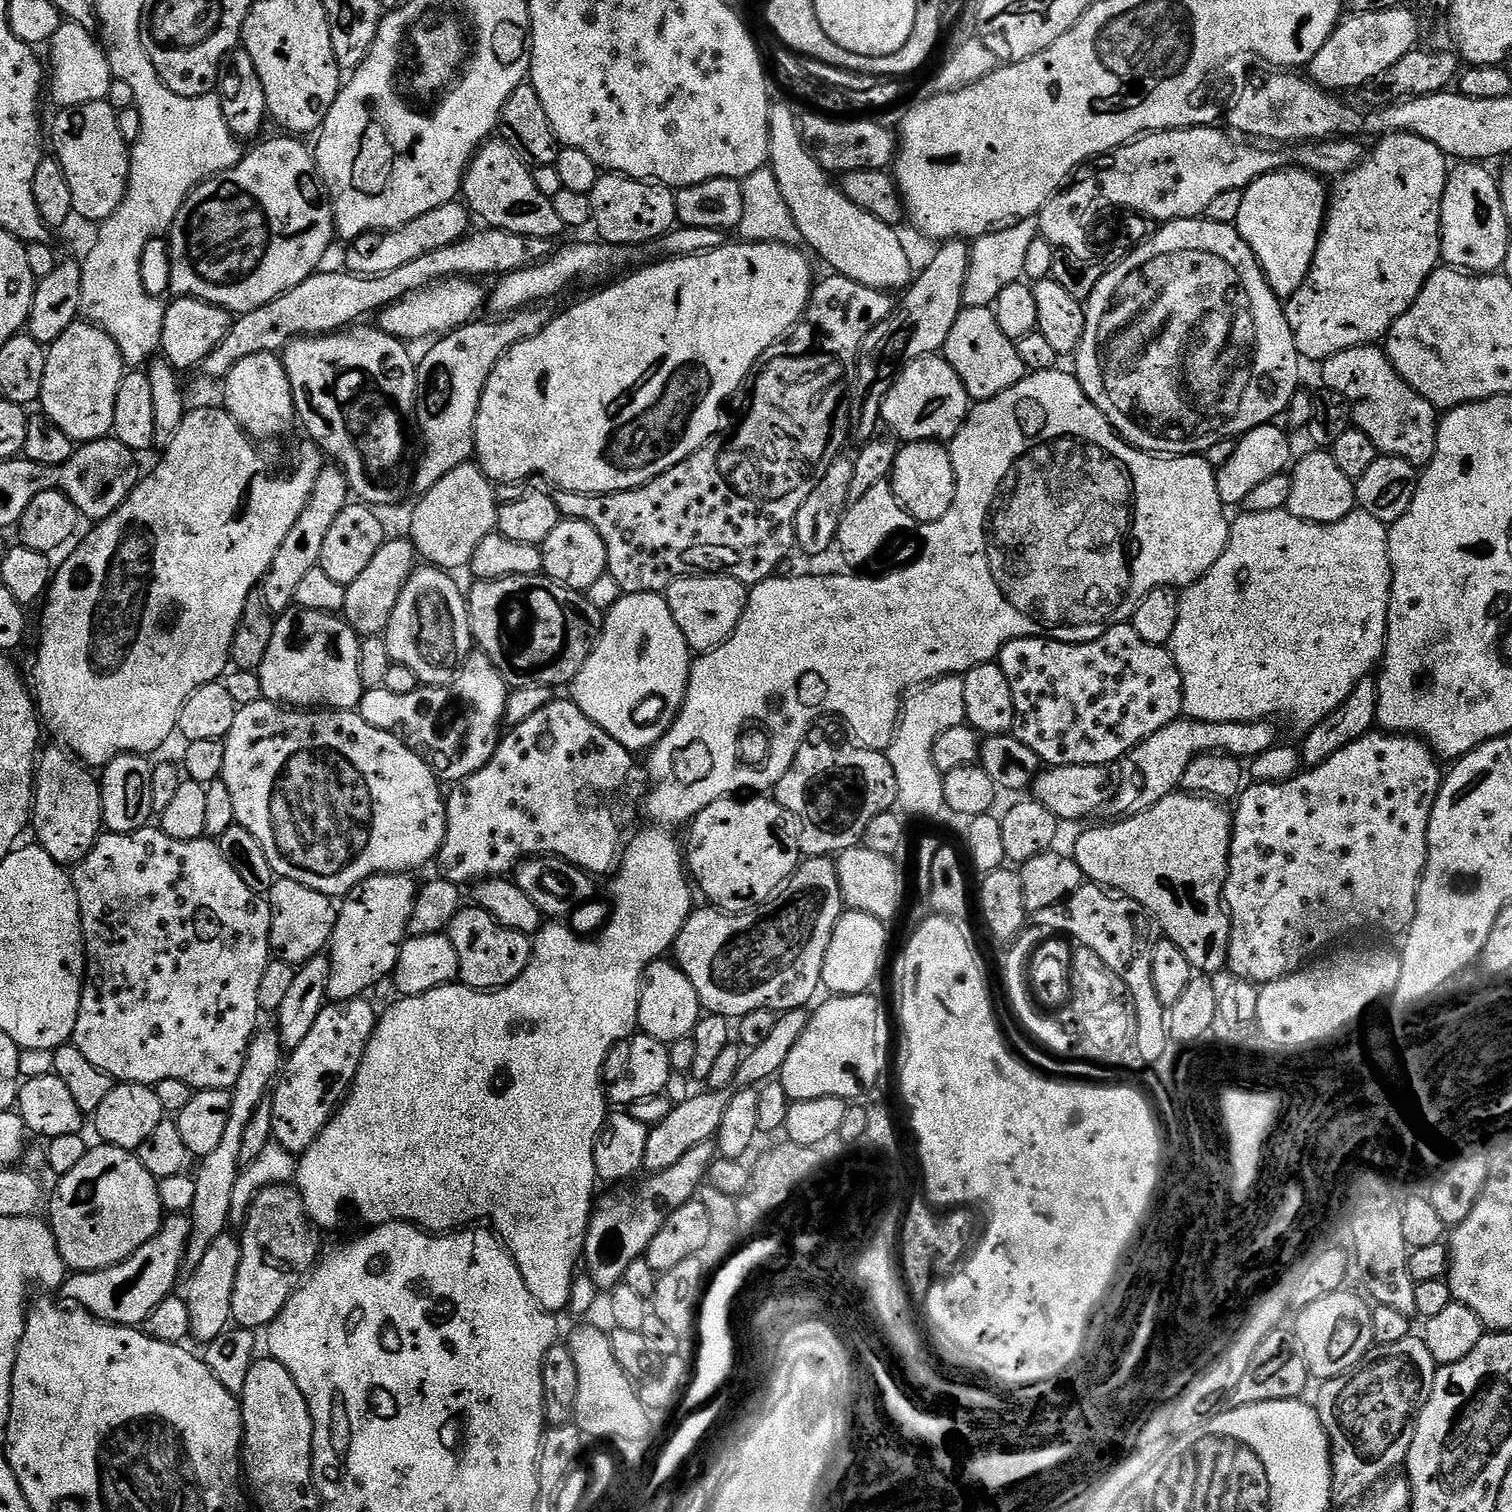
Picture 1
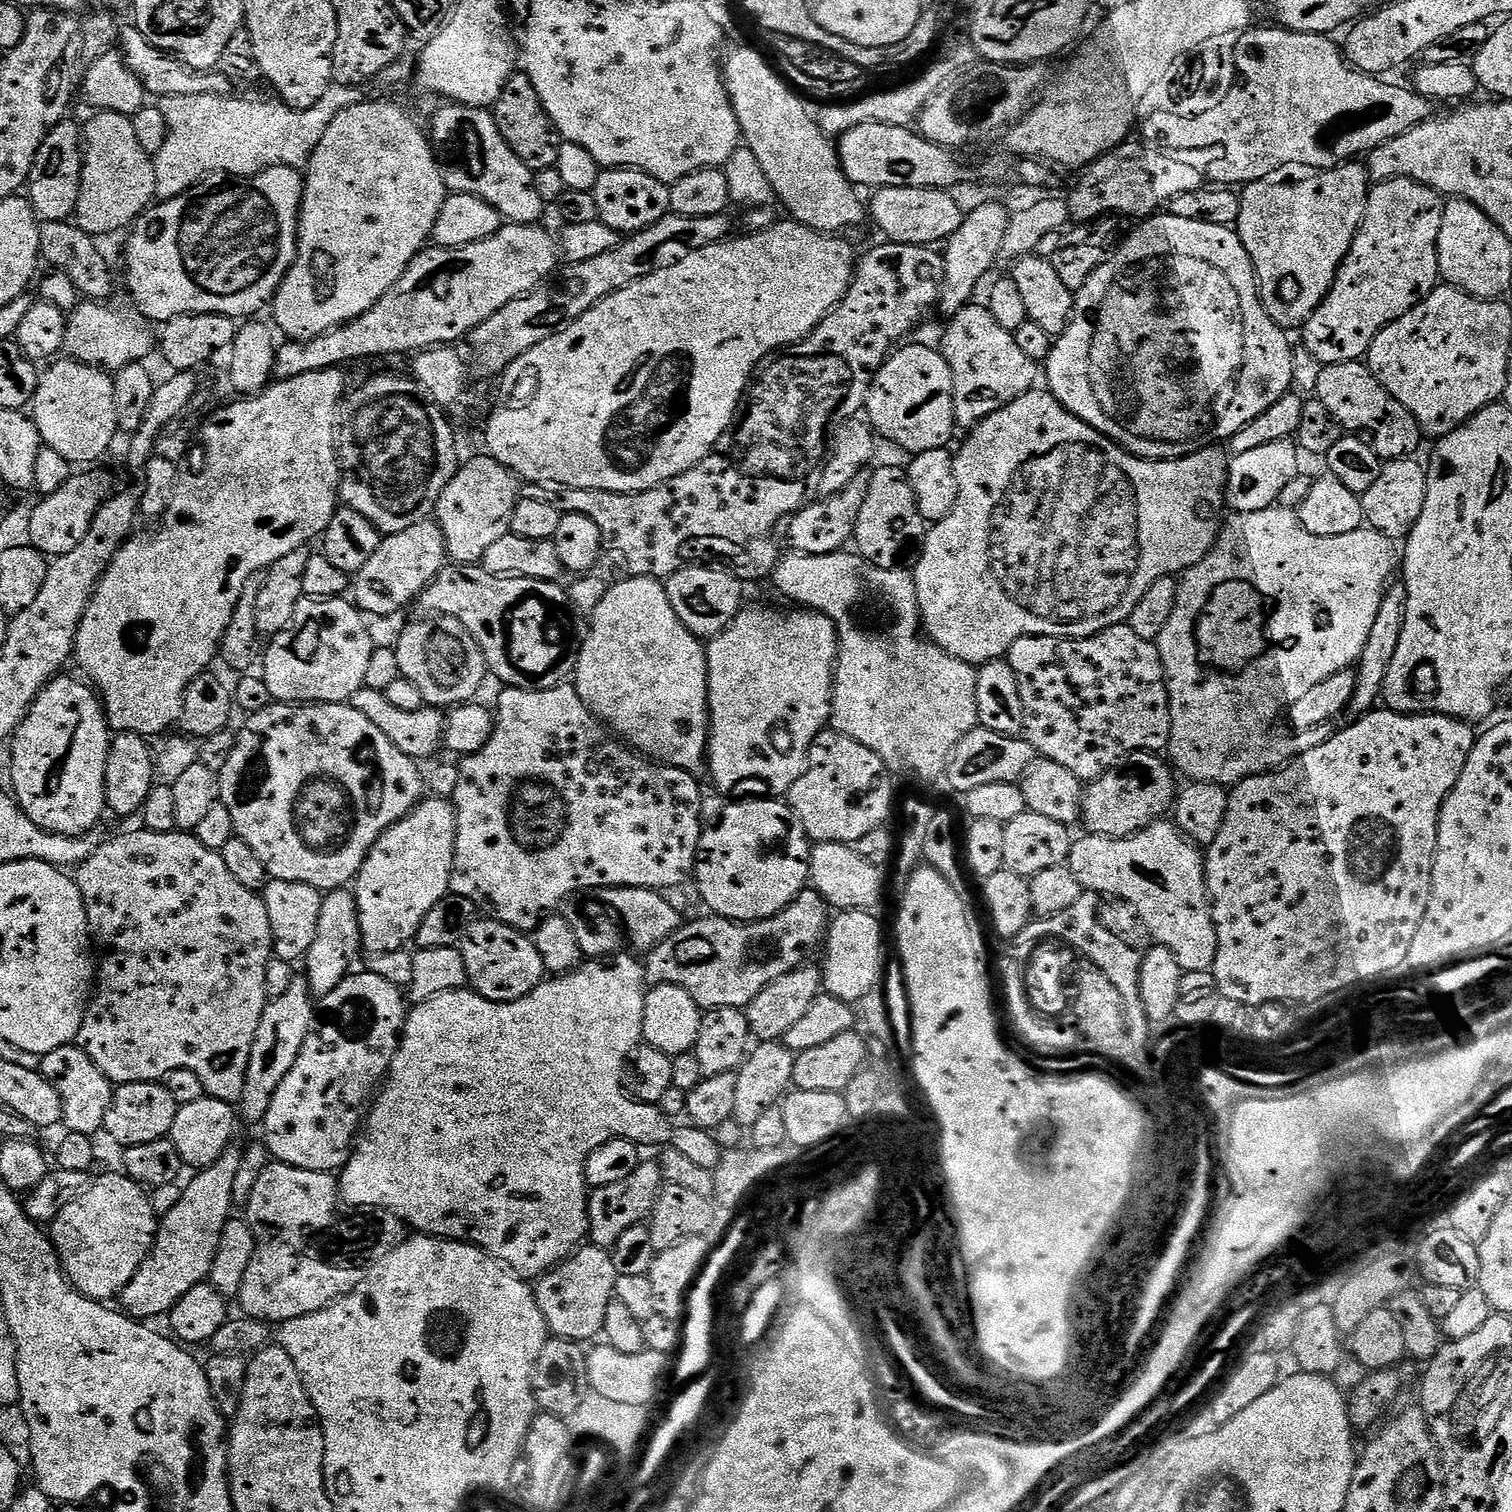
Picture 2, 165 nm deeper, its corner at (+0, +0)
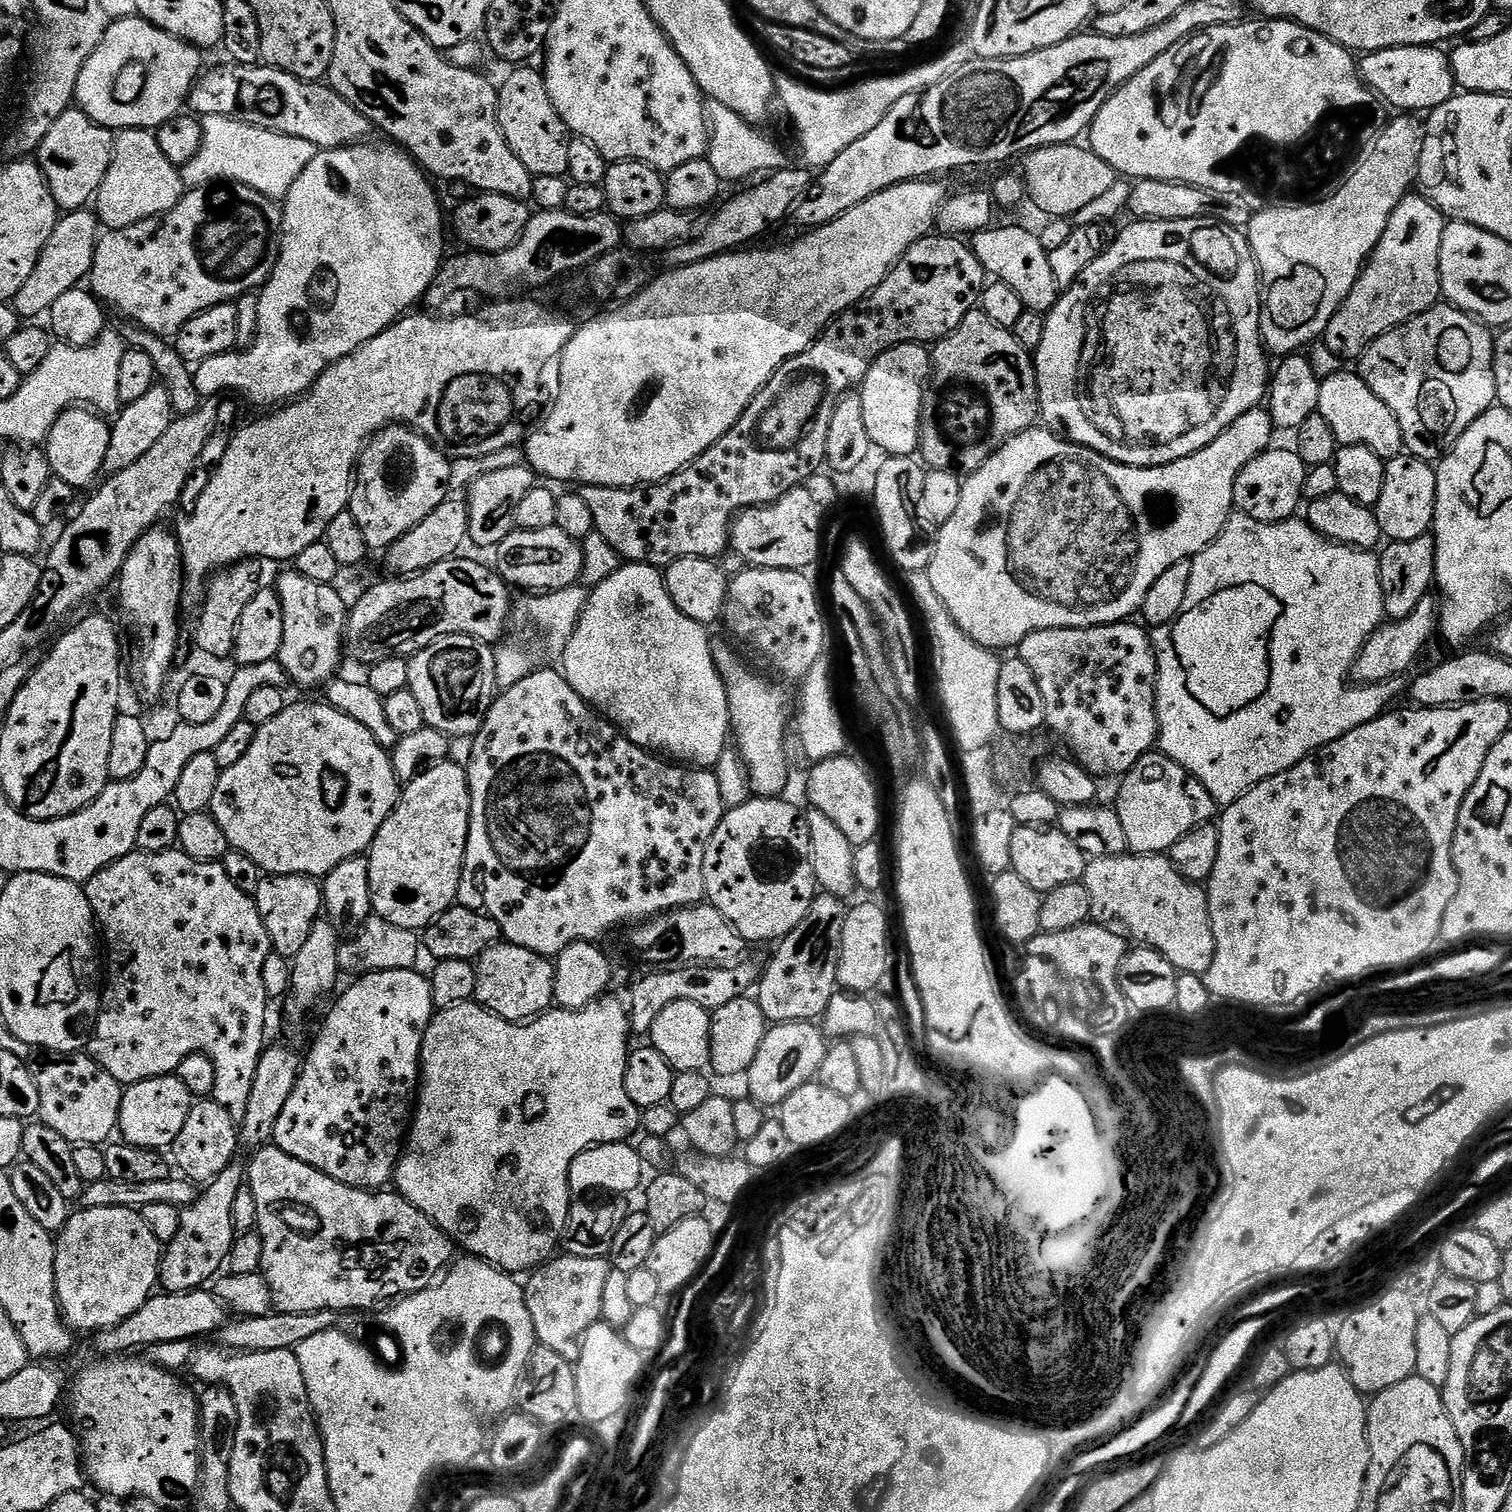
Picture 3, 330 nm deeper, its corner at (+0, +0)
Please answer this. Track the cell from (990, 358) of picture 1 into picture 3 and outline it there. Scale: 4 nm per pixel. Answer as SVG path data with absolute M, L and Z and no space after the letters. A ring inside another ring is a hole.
M968 312L958 330L935 341L930 355L930 387L920 411L918 449L929 469L977 472L997 448L1037 423L1040 401L1033 357L1022 350L1009 329L990 322L984 312Z

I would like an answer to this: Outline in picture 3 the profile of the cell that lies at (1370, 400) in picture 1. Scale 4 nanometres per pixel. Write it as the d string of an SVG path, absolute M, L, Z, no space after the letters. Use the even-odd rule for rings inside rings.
M1355 371L1336 372L1333 376L1325 375L1321 379L1318 415L1330 422L1337 445L1361 444L1385 462L1405 451L1398 418L1390 414L1390 406L1386 406L1386 402L1382 402L1382 398L1378 398L1378 394L1374 394L1374 390L1370 390L1370 386L1366 386L1366 382Z

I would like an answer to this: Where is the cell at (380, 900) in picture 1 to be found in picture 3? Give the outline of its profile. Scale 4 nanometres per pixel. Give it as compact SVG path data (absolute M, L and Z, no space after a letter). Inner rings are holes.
M437 762L423 769L410 783L403 785L400 801L386 822L382 822L372 847L366 853L373 913L394 926L423 930L431 920L457 903L456 895L468 845L472 799L467 767L463 763L452 763Z

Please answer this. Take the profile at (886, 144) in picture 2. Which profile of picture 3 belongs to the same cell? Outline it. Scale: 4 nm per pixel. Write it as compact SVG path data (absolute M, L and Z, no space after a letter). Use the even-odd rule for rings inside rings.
M1076 142L1051 144L1048 148L1035 148L1033 152L1027 153L1023 157L1024 172L1022 171L1022 179L1027 199L1033 200L1045 212L1045 217L1071 218L1074 214L1078 214L1078 210L1090 206L1090 202L1102 198L1102 194L1106 194L1106 190L1110 190L1110 186L1114 186L1114 182L1118 178L1118 173L1112 169L1110 162L1098 158L1098 154L1094 154L1091 147L1083 146L1084 148L1079 148L1080 146Z

